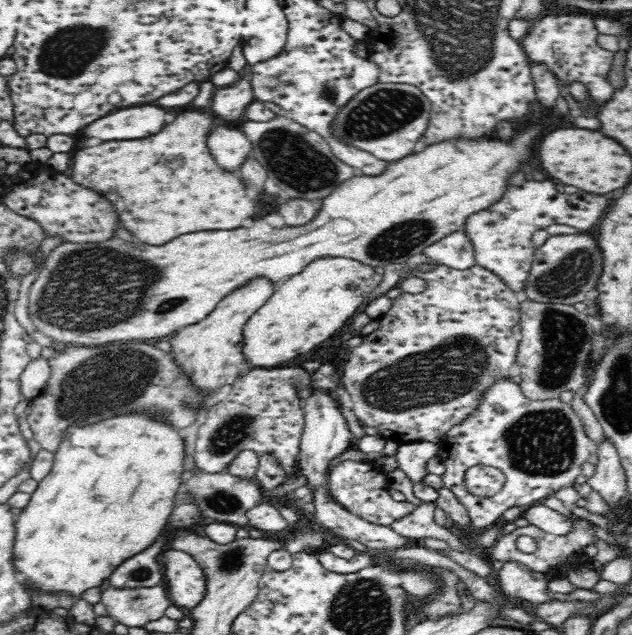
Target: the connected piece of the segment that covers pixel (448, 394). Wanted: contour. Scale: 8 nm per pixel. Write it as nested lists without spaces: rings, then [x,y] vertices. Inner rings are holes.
[[[478,263],[466,269],[454,269],[444,264],[432,264],[429,267],[411,269],[407,275],[426,280],[428,288],[423,293],[402,293],[393,299],[388,311],[376,319],[378,327],[370,335],[363,335],[359,347],[348,350],[339,374],[339,382],[350,393],[354,402],[353,410],[361,419],[361,422],[365,426],[376,427],[380,436],[397,444],[408,441],[438,441],[443,435],[446,435],[446,432],[452,426],[461,422],[462,419],[475,410],[484,390],[492,387],[492,384],[496,383],[498,379],[508,376],[510,367],[516,363],[517,345],[519,344],[516,333],[512,329],[514,329],[514,325],[520,323],[521,304],[516,300],[516,292],[506,285],[494,271],[487,270]]]

